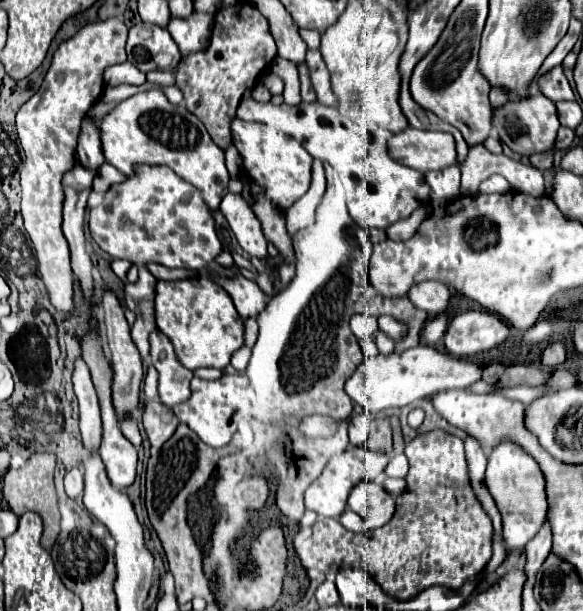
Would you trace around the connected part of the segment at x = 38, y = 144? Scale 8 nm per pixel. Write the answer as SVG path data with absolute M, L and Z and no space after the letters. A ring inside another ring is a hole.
M118 16L102 20L102 22L90 22L84 28L80 28L72 38L68 38L64 44L58 46L58 50L52 56L52 64L44 76L40 90L16 114L16 130L18 130L18 138L22 144L22 150L24 150L24 168L20 172L22 194L20 208L24 228L32 240L32 246L36 252L36 262L38 262L38 274L46 284L46 290L50 294L50 302L54 308L58 308L60 312L66 312L66 314L72 312L72 268L70 268L68 242L62 234L62 208L64 208L62 178L76 164L74 158L76 158L82 118L102 98L102 92L106 88L104 70L112 64L126 62L126 50L124 50L126 34L128 34L128 26Z

